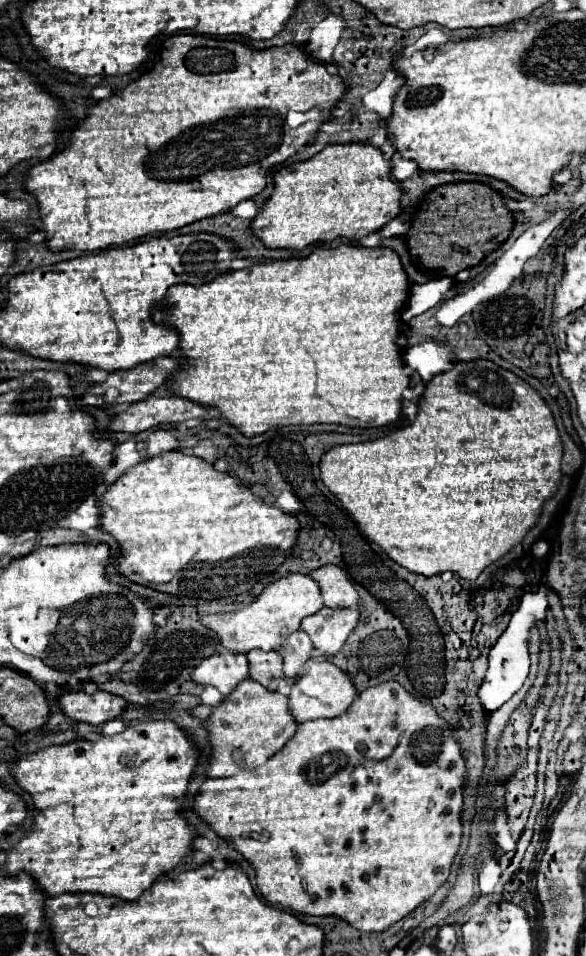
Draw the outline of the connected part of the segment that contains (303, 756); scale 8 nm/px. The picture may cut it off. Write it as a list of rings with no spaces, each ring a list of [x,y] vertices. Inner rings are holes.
[[[384,682],[380,686],[368,688],[354,698],[350,710],[336,718],[320,718],[310,720],[298,726],[294,738],[286,742],[280,752],[272,758],[264,760],[262,764],[240,770],[232,778],[208,778],[200,786],[192,810],[198,818],[202,818],[220,838],[230,842],[246,862],[256,872],[258,890],[268,904],[282,904],[292,908],[300,914],[310,916],[336,916],[346,920],[356,930],[364,932],[380,932],[388,926],[396,924],[404,916],[408,916],[418,904],[428,900],[450,876],[450,866],[456,856],[456,850],[462,840],[462,824],[460,824],[460,810],[462,810],[462,782],[466,776],[466,762],[460,752],[460,744],[454,740],[454,730],[444,722],[434,706],[428,702],[420,702],[410,696],[398,682]]]

